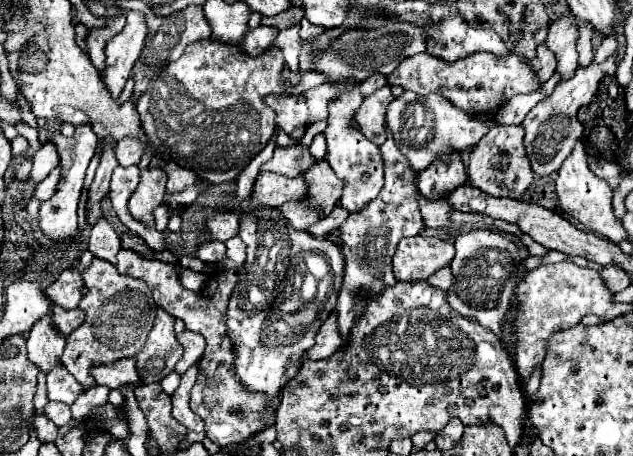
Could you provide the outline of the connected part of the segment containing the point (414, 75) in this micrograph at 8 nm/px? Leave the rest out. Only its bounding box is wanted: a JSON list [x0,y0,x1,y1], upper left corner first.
[387,53,541,115]

